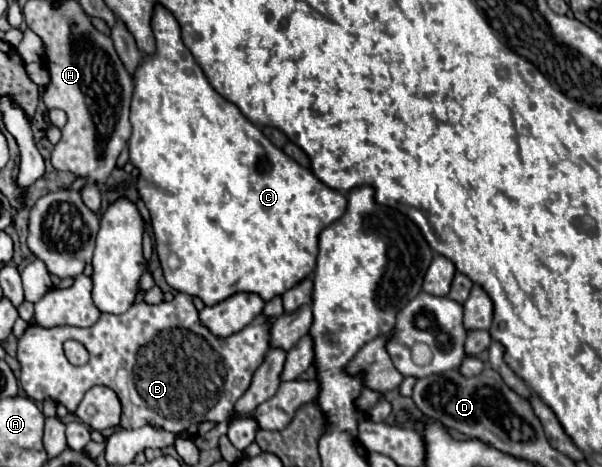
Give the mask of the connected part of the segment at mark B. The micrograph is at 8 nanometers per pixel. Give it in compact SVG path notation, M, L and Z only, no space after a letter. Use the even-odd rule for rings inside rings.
M176 293L170 303L134 303L126 313L122 315L100 315L100 319L88 327L88 329L40 329L40 327L28 327L24 335L18 339L18 353L16 359L20 363L20 387L26 391L26 395L32 401L42 403L46 397L50 397L56 405L64 405L68 413L74 413L78 403L82 401L84 393L94 385L106 385L110 387L120 403L122 403L122 421L120 427L124 429L138 429L142 425L154 425L162 427L172 433L180 433L188 429L194 423L202 421L216 421L222 423L234 413L236 401L246 393L250 387L254 371L262 365L266 353L270 349L270 319L266 315L256 315L252 323L248 323L242 331L230 335L230 337L216 337L210 333L208 327L202 325L198 311L192 303L190 295ZM66 339L80 341L88 353L90 359L86 365L72 365L62 349L62 343ZM118 371L124 371L126 379L118 387L116 375Z

